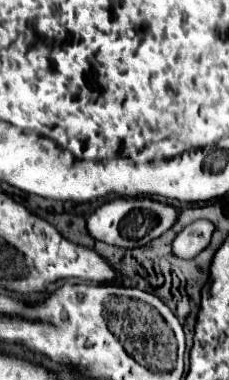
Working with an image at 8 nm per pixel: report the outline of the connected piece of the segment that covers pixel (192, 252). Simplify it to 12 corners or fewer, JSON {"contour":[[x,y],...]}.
{"contour":[[197,220],[171,244],[173,256],[195,258],[207,248],[213,224]]}

